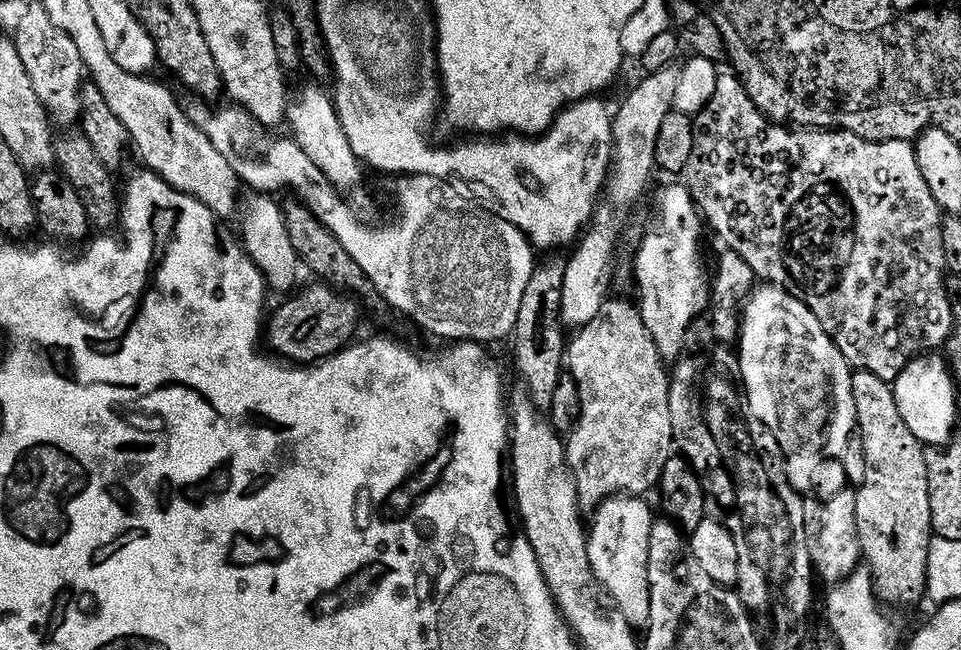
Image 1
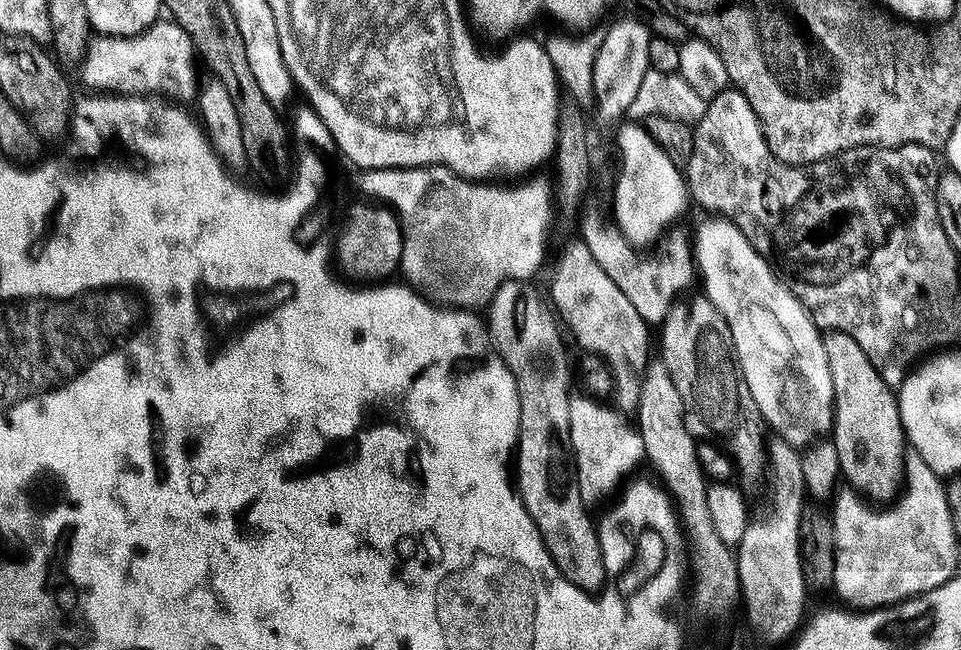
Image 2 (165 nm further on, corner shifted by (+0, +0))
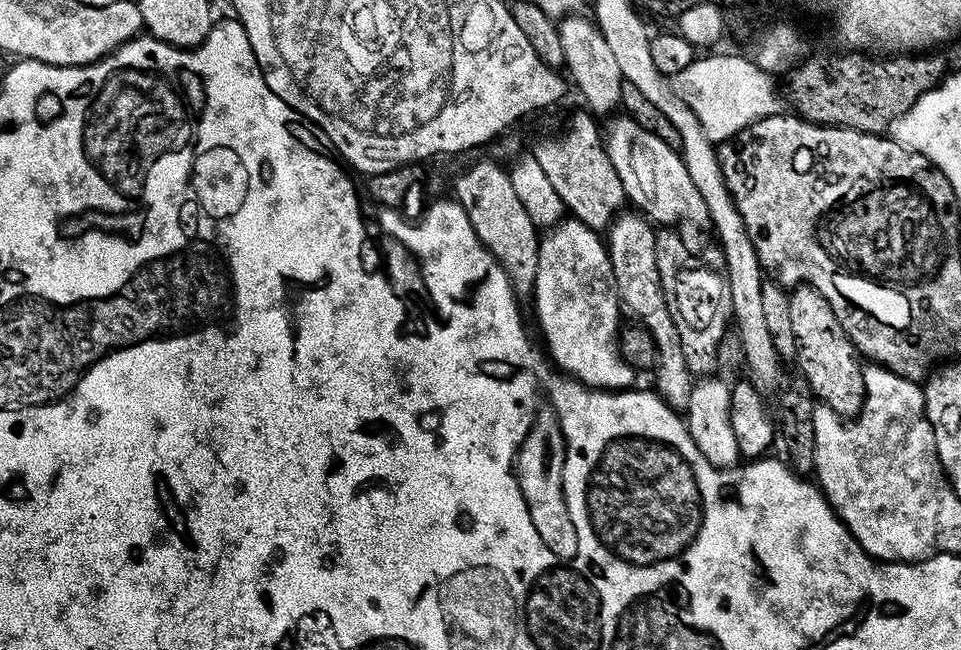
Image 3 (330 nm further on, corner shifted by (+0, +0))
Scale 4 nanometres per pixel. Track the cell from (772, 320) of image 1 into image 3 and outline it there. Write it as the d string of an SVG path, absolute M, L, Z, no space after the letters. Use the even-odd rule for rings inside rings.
M620 114L616 118L606 128L606 147L610 162L614 162L614 170L618 170L618 178L622 178L622 190L627 203L656 226L676 226L680 220L680 237L685 244L695 245L700 231L709 227L710 219L706 202L702 194L698 194L698 186L694 186L694 181L686 171L684 157L677 149L662 142L662 138L638 126L631 116Z

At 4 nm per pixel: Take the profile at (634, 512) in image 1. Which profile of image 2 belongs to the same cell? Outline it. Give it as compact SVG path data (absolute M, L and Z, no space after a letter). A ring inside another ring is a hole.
M587 394L573 395L568 401L570 406L570 442L573 445L572 458L576 468L576 481L579 494L585 505L604 499L619 482L622 475L630 471L644 455L644 443L639 429L627 420L615 407L601 402Z

